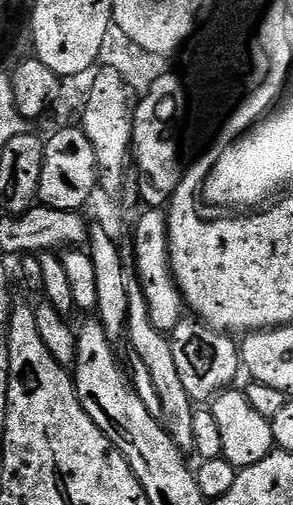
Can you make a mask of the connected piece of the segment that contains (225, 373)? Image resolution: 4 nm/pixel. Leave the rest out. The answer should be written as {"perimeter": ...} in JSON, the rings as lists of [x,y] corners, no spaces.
{"perimeter":[[[184,317],[178,322],[176,329],[169,332],[168,338],[172,345],[176,369],[180,373],[180,382],[195,404],[209,404],[215,395],[235,386],[234,378],[238,371],[240,375],[243,370],[242,357],[239,344],[233,343],[229,334],[209,327],[197,317]]]}

